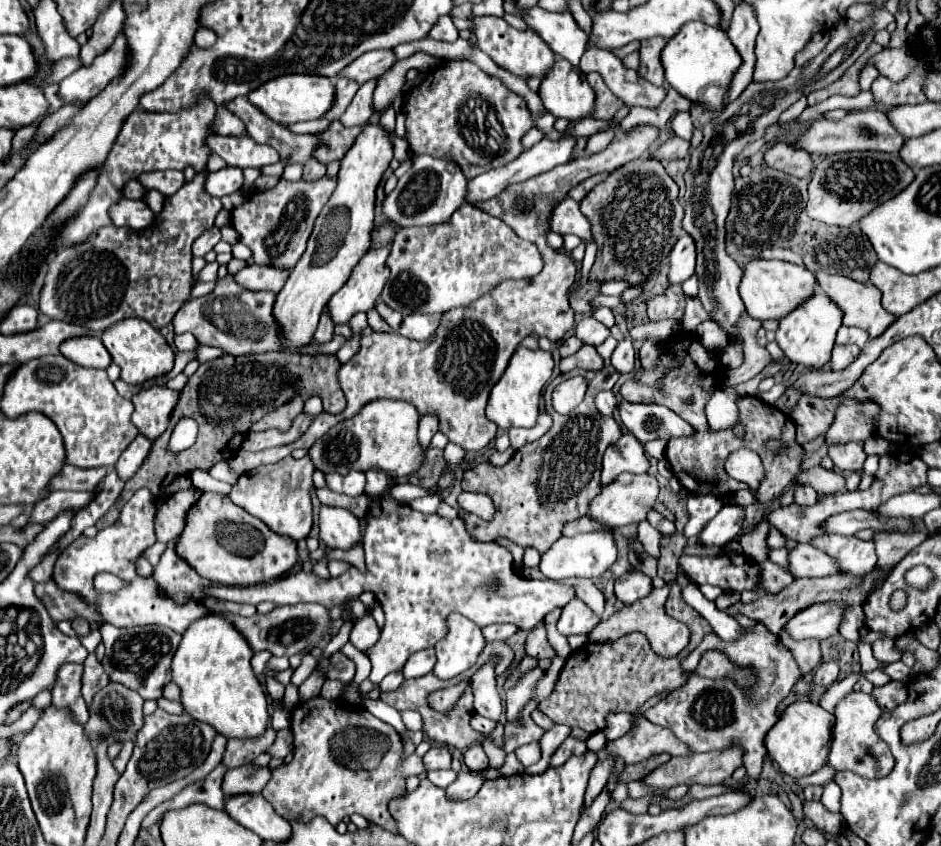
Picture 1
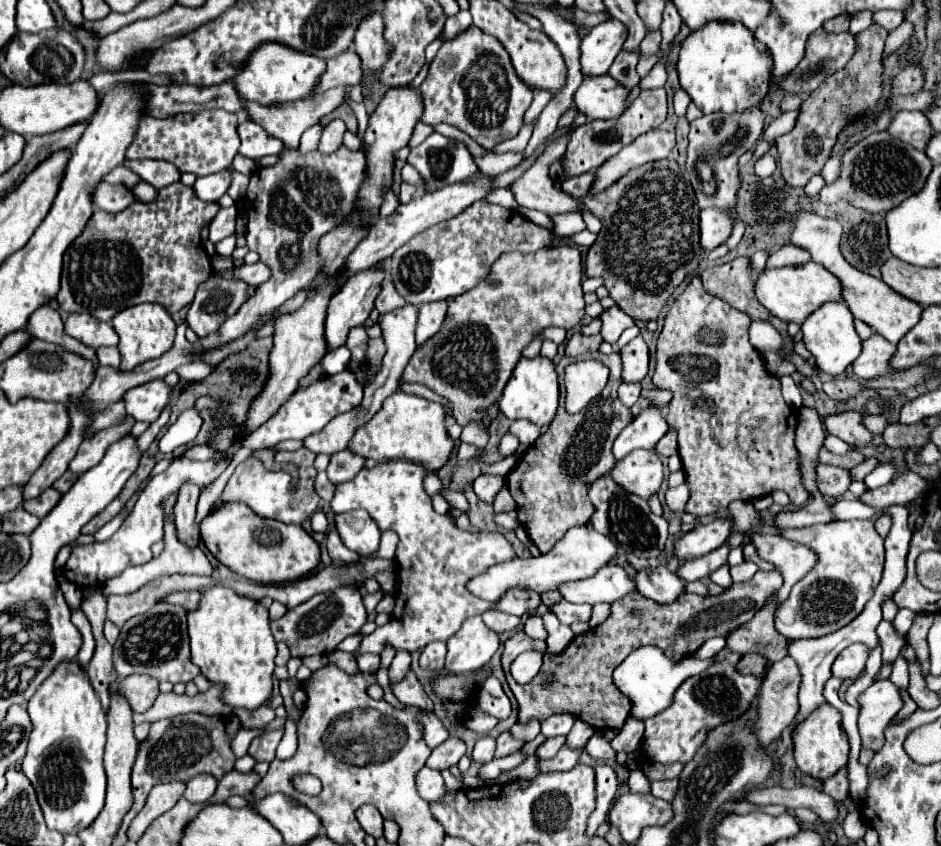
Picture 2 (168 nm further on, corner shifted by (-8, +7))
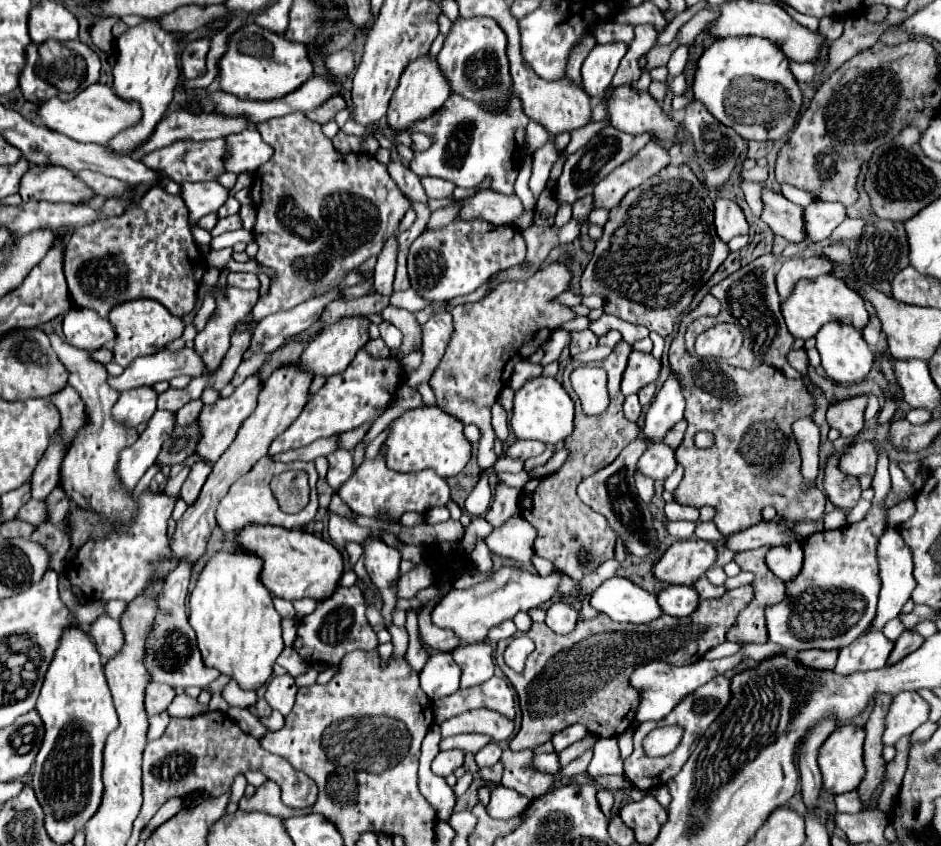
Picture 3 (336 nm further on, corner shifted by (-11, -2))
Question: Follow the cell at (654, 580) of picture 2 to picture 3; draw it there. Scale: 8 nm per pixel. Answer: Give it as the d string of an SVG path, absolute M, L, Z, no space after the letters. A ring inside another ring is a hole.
M670 585L658 595L658 603L664 609L666 615L672 617L688 617L696 611L696 605L700 603L698 591L694 587L684 585Z

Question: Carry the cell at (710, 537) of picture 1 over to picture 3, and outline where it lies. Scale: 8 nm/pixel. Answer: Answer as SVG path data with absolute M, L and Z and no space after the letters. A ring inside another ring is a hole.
M702 539L674 541L652 565L652 575L668 585L694 585L716 561L716 547Z

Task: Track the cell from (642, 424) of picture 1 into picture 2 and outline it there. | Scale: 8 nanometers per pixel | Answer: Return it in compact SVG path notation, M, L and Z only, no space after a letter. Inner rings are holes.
M649 390L649 392L645 392L645 396L651 402L651 406L661 408L661 410L667 408L669 400L671 400L671 394L667 390Z

